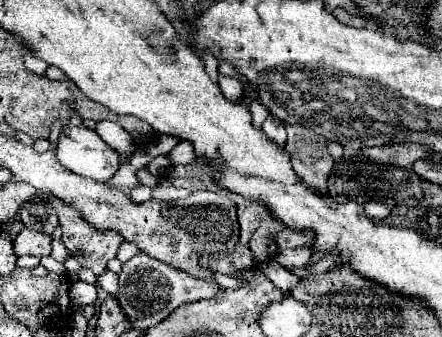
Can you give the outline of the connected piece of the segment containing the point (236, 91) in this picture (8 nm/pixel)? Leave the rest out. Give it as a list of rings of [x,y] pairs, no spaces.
[[[219,76],[219,88],[221,88],[221,92],[225,94],[225,98],[241,100],[241,96],[243,96],[243,82],[237,80],[237,78]]]

